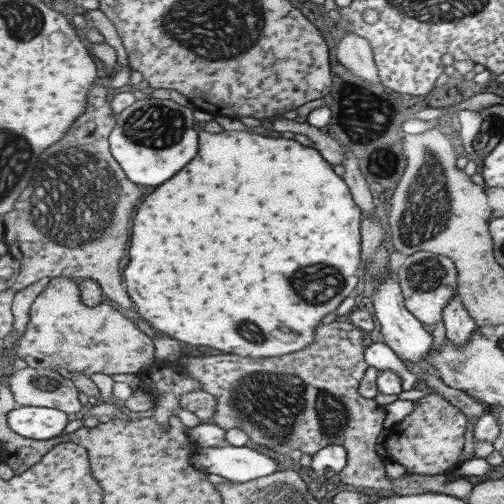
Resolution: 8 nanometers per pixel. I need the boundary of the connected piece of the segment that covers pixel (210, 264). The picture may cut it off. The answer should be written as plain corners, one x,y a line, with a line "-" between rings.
201,132
201,150
199,156
175,176
167,184
159,186
153,194
145,198
141,204
137,218
135,218
135,232
131,240
129,252
131,264
124,270
127,281
127,292
131,293
131,300
135,301
141,317
161,333
184,344
193,346
209,346
217,350
226,351
241,357
253,359
291,355
291,352
302,351
303,348
314,343
315,326
321,322
323,316
339,302
349,297
349,292
357,284
355,270
359,266
359,208
353,204
345,182
331,172
331,166
321,158
318,149
306,147
303,142
287,140
281,137
265,137
259,133
223,132
211,134

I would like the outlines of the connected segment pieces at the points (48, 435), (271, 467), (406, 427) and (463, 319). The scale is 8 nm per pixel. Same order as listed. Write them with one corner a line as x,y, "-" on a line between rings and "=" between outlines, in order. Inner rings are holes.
20,406
8,414
9,427
20,436
32,440
52,440
69,424
62,409
=
228,444
221,447
201,447
191,461
201,471
218,474
238,483
263,478
279,470
279,464
273,458
251,448
=
435,392
427,393
413,402
414,409
384,431
379,447
389,458
401,464
406,474
442,475
460,462
467,420
457,407
=
457,292
451,297
451,301
443,307
441,318
445,326
445,337
454,346
467,345
467,341
471,339
471,333
475,330
476,325
471,319
471,315
463,309
461,298
457,296

